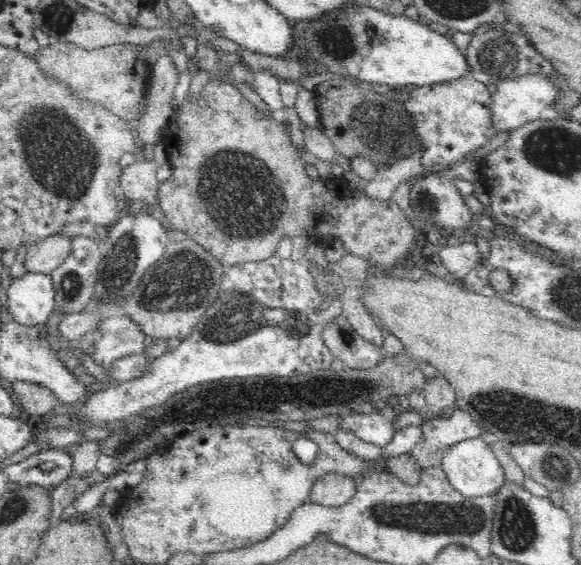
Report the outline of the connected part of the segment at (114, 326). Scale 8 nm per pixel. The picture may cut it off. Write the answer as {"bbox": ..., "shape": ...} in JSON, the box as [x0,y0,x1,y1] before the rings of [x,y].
{"bbox":[92,314,145,368],"shape":[[[124,314],[104,319],[98,326],[96,332],[92,334],[92,345],[95,347],[92,358],[95,364],[102,368],[108,368],[114,362],[129,356],[130,354],[142,353],[145,334],[138,327],[138,324]]]}

